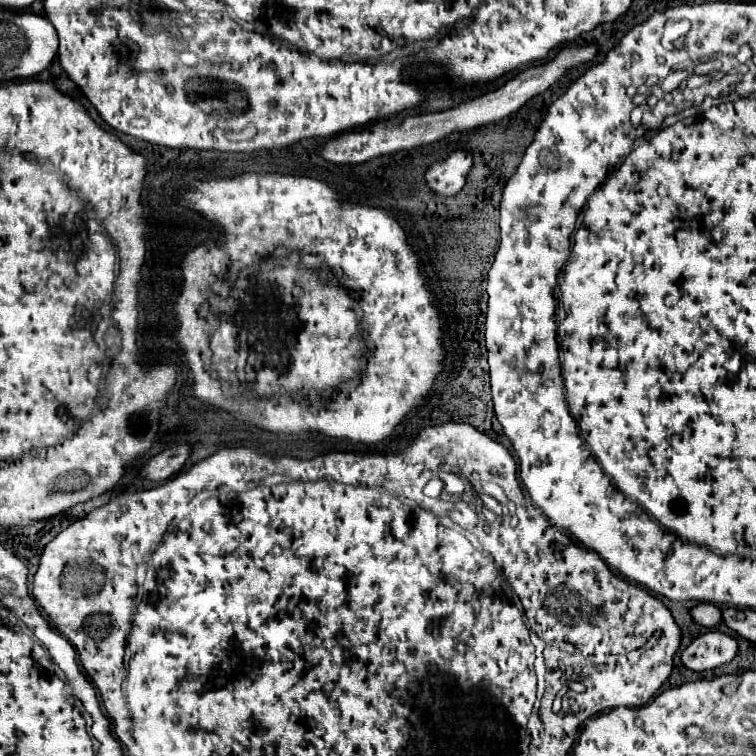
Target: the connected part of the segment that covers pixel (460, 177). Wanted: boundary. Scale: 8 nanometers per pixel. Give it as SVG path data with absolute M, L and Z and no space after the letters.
M451 152L447 160L435 162L427 168L425 178L429 188L443 198L455 196L465 186L471 164L473 156L469 152Z

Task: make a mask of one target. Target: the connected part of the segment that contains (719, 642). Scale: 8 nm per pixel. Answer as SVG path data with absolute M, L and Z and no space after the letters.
M707 632L695 638L683 652L681 662L693 672L703 672L731 662L737 656L735 638L723 632Z

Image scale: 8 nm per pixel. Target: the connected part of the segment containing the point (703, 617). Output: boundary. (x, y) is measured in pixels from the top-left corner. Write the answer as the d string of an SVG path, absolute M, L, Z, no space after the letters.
M697 604L691 608L691 618L699 626L713 628L717 622L721 622L721 610L715 604Z

